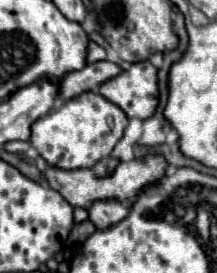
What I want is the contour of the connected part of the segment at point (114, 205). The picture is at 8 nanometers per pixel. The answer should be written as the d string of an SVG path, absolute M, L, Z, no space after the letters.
M116 199L110 201L94 201L92 207L88 209L90 213L90 221L94 223L96 229L108 229L116 223L120 223L122 219L128 217L128 205L118 203Z

